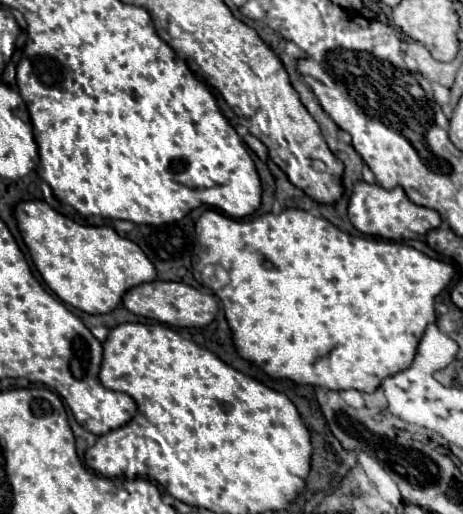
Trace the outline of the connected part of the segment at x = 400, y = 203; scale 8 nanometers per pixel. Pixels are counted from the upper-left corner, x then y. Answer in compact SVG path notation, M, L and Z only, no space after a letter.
M364 181L356 183L356 187L354 187L354 193L352 193L350 205L348 205L348 217L361 234L390 239L390 241L418 239L418 237L426 235L428 231L438 229L442 225L442 219L434 209L414 205L406 197L404 189L396 187L392 191L386 191L380 185L368 185Z

